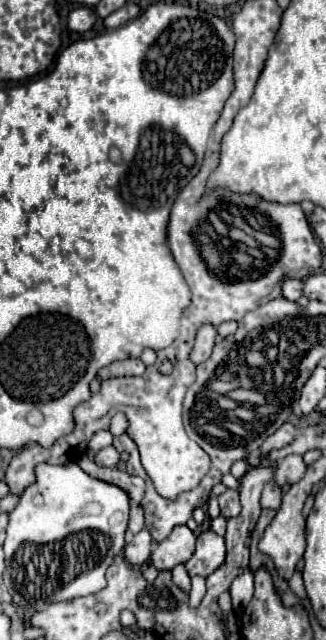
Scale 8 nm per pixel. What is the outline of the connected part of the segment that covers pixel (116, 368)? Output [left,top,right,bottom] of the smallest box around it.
[99,358,145,380]

